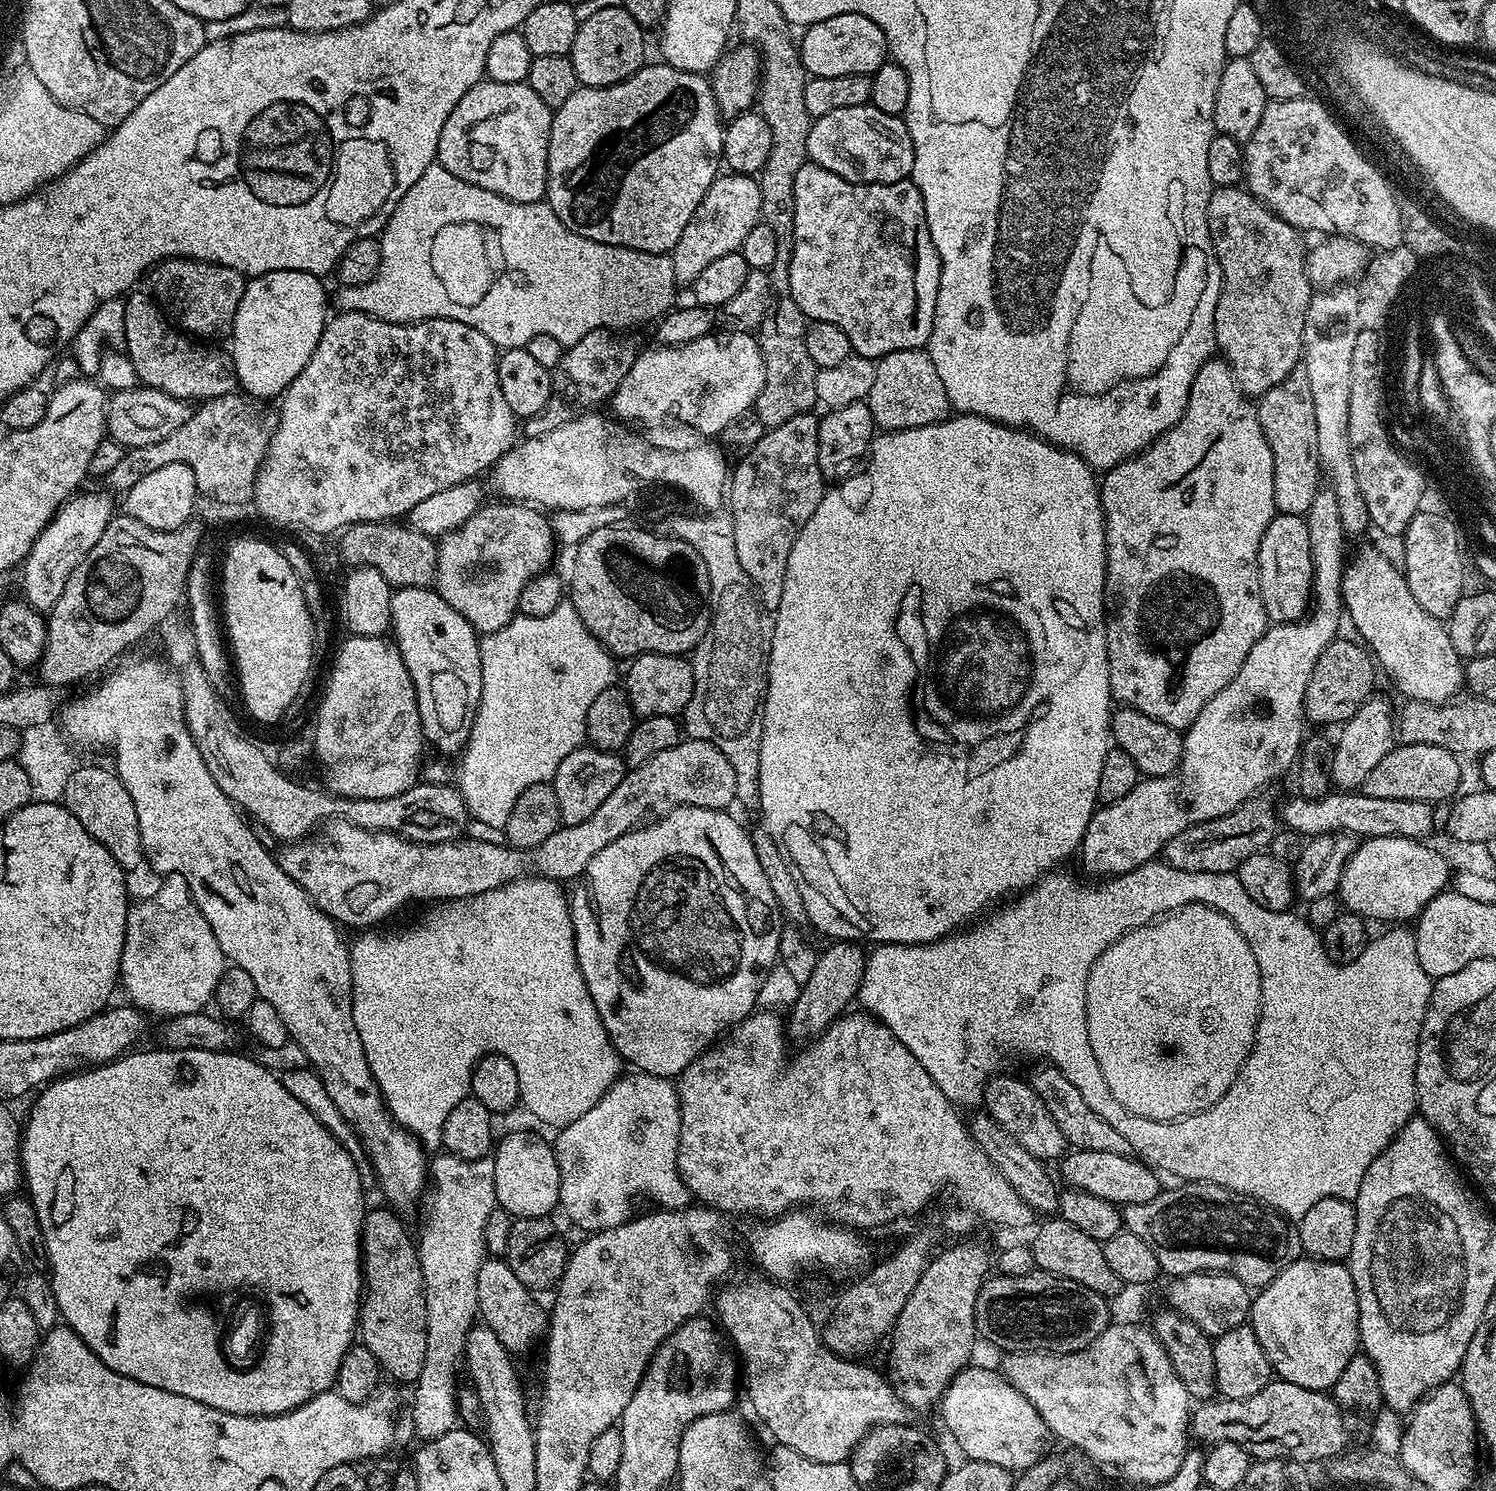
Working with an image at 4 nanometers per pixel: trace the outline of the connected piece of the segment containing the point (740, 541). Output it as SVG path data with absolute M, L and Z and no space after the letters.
M812 412L794 414L790 422L782 422L782 426L767 429L758 444L748 454L739 457L740 465L737 468L735 465L730 472L726 500L729 505L732 503L730 515L734 526L734 546L738 550L738 562L742 562L742 570L750 574L752 585L760 595L760 601L769 610L774 610L782 602L790 550L794 550L794 542L802 526L806 526L810 514L818 510L818 502L822 502L826 491L825 469L818 462L819 429L819 419Z

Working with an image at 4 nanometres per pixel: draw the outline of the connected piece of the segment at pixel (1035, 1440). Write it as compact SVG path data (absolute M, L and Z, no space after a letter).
M963 1368L944 1391L938 1405L944 1424L968 1460L990 1462L1007 1468L1013 1474L1034 1466L1049 1455L1048 1443L1053 1443L1052 1431L1042 1422L1042 1414L1030 1406L1026 1394L1009 1382L999 1371L988 1368Z

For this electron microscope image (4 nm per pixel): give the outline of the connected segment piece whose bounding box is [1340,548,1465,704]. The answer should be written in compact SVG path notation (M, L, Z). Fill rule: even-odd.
M1376 548L1362 549L1353 560L1351 557L1345 563L1340 589L1344 595L1347 615L1350 620L1352 616L1352 624L1356 627L1355 635L1367 645L1383 675L1385 672L1392 679L1393 686L1404 695L1404 698L1431 704L1446 704L1459 693L1456 692L1459 688L1465 687L1465 661L1454 650L1445 621L1426 614L1426 610L1422 610L1418 602L1414 602L1414 594L1410 594L1410 586L1403 571L1397 565L1396 568L1392 565L1390 557L1383 556Z

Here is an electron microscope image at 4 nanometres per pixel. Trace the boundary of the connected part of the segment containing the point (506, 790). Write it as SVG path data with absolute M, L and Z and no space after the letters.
M571 602L559 604L552 613L546 614L546 618L517 614L506 626L502 626L502 630L481 635L480 657L482 698L470 738L459 757L460 773L455 783L464 795L464 805L468 807L472 820L504 828L522 790L551 782L562 761L587 741L586 714L594 698L617 683L617 661L588 631Z

